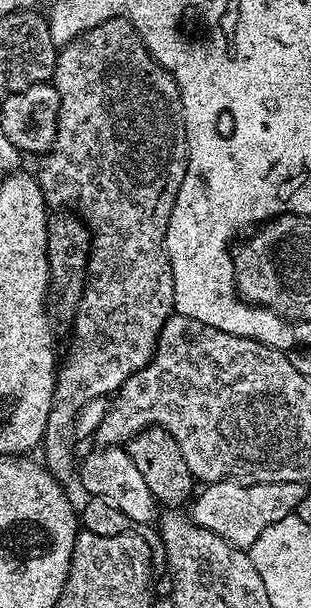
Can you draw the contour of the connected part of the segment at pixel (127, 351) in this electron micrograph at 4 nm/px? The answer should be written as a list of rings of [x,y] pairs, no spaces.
[[[110,19],[100,24],[96,29],[85,31],[77,35],[73,41],[67,43],[58,52],[58,59],[54,63],[54,87],[60,93],[60,117],[56,137],[52,141],[49,151],[41,156],[42,163],[36,170],[36,178],[40,189],[44,193],[44,201],[47,208],[72,211],[85,221],[90,229],[90,257],[86,261],[86,288],[82,294],[82,300],[78,302],[78,312],[74,315],[74,344],[70,352],[61,360],[58,377],[54,381],[54,396],[52,397],[52,409],[48,413],[48,425],[40,444],[41,462],[44,464],[50,476],[59,481],[66,481],[69,475],[76,471],[76,459],[74,463],[75,440],[71,438],[74,419],[82,406],[88,401],[97,398],[113,396],[144,365],[150,363],[154,350],[160,337],[160,329],[164,329],[166,320],[175,314],[174,310],[174,278],[172,277],[172,265],[166,252],[166,234],[168,233],[168,221],[172,217],[172,209],[176,205],[176,197],[180,193],[180,185],[184,181],[186,172],[186,127],[182,123],[182,104],[178,93],[178,86],[174,78],[156,62],[148,53],[148,49],[142,44],[142,38],[135,33],[131,23],[125,19]]]

